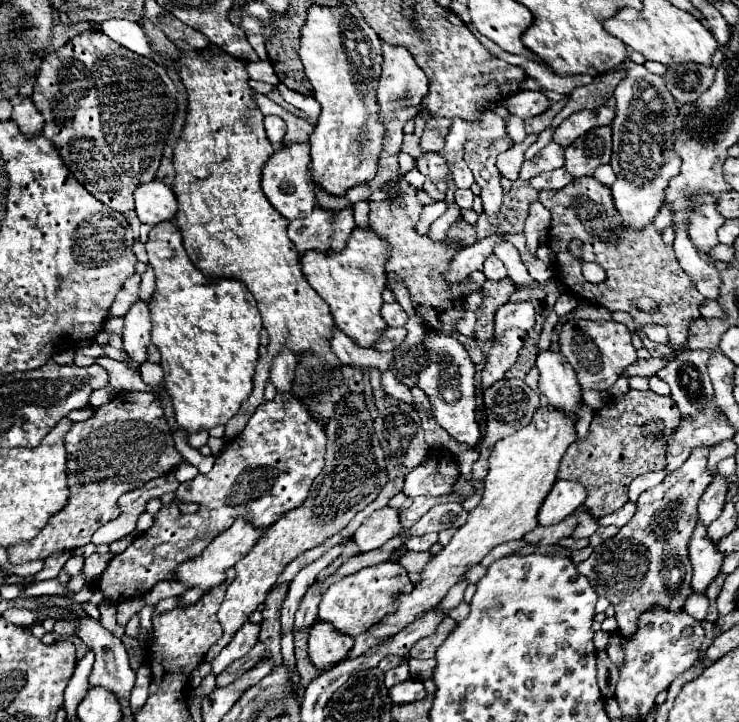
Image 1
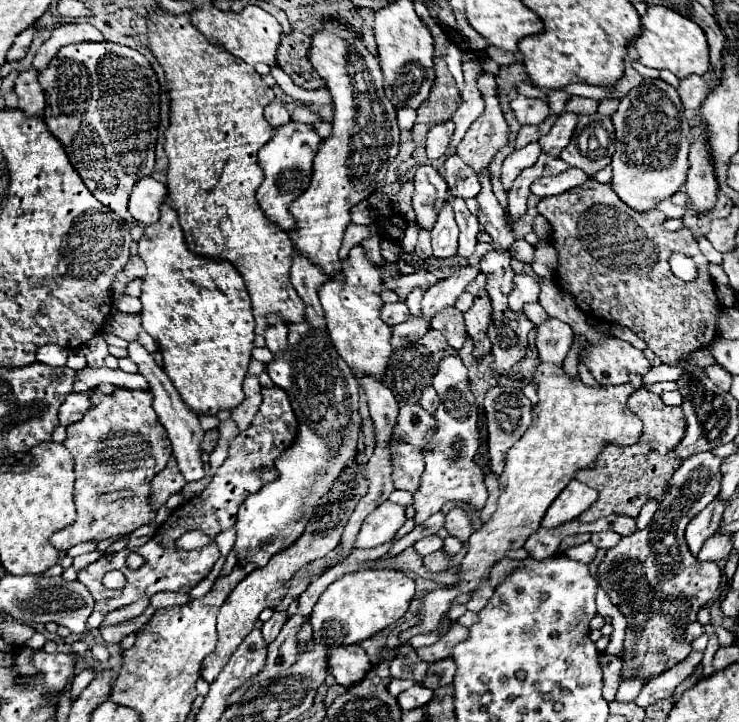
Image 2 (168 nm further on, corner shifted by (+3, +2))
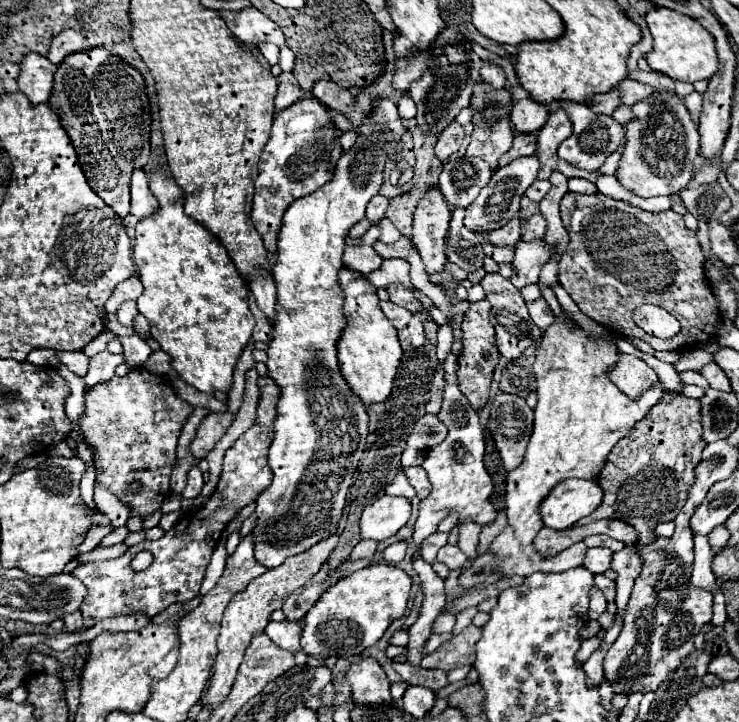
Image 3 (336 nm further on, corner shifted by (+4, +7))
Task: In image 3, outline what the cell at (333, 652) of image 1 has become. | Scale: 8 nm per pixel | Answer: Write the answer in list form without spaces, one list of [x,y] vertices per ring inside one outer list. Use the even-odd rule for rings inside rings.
[[[362,656],[360,660],[352,662],[346,670],[346,680],[352,688],[354,702],[358,704],[392,702],[390,682],[380,664],[370,656]]]

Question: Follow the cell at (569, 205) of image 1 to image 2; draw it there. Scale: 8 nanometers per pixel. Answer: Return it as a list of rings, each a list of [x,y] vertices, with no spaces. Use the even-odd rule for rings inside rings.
[[[589,179],[573,191],[541,199],[537,209],[553,227],[551,243],[559,255],[557,281],[567,293],[575,297],[577,307],[585,315],[629,327],[647,343],[653,353],[663,359],[665,365],[679,365],[679,361],[683,361],[689,353],[713,343],[713,339],[717,337],[717,317],[721,313],[721,303],[715,295],[715,285],[707,269],[709,261],[701,255],[691,229],[683,227],[679,231],[667,231],[663,227],[667,217],[661,211],[633,211],[631,207],[625,207],[625,203],[621,203],[617,193],[609,185],[597,183],[595,179]],[[675,251],[695,259],[699,269],[695,281],[685,283],[671,273],[669,257]]]

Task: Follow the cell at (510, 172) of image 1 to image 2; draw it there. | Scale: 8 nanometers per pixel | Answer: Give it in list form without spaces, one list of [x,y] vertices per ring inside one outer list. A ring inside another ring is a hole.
[[[529,143],[527,147],[513,151],[501,167],[501,183],[505,193],[509,191],[509,187],[513,185],[513,179],[517,179],[517,175],[525,169],[525,167],[533,167],[533,163],[537,163],[537,155],[541,153],[539,143]]]

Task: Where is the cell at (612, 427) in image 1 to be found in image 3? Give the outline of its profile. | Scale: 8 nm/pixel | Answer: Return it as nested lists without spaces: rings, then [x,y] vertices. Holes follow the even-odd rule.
[[[664,392],[660,402],[650,408],[632,434],[612,448],[612,454],[598,476],[604,500],[578,524],[584,526],[600,518],[618,518],[636,528],[640,544],[652,542],[654,526],[662,520],[672,520],[680,506],[684,506],[688,486],[694,478],[694,466],[700,462],[704,446],[706,444],[700,438],[700,402],[682,394]]]

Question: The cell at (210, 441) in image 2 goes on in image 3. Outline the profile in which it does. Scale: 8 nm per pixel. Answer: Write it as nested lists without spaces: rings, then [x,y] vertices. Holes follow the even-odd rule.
[[[220,412],[220,414],[208,414],[200,426],[198,426],[198,432],[194,436],[194,440],[190,442],[188,446],[188,452],[194,456],[194,458],[204,458],[212,448],[214,444],[226,434],[228,426],[232,424],[234,416],[230,412]]]

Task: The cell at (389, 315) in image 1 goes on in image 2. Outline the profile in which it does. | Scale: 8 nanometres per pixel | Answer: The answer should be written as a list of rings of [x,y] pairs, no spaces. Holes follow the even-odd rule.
[[[397,301],[397,303],[385,303],[381,307],[381,319],[393,327],[393,325],[399,325],[399,323],[405,323],[409,319],[409,309],[403,301]]]

